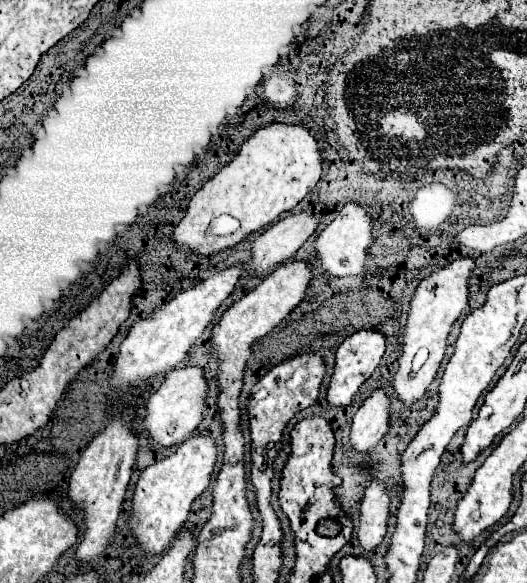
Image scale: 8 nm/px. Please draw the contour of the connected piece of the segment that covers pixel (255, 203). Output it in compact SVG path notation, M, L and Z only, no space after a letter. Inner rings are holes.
M269 124L265 128L259 128L239 150L239 154L231 160L231 164L223 166L221 172L217 172L211 180L207 180L199 192L193 194L189 200L187 212L183 220L175 226L171 238L173 244L177 246L179 252L187 256L213 256L217 252L223 252L227 248L233 248L239 244L243 238L247 238L251 232L257 232L269 224L273 224L283 212L295 208L305 194L319 182L321 176L321 154L317 150L315 138L303 128L303 126L293 126L293 124ZM221 214L231 216L231 234L229 236L209 236L205 234L209 222Z

